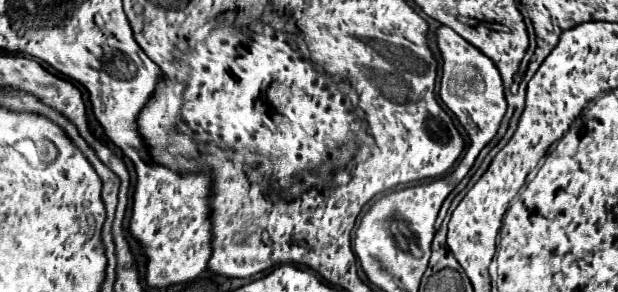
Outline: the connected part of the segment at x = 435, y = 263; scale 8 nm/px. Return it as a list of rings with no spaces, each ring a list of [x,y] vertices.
[[[442,225],[440,231],[438,231],[436,237],[434,237],[434,243],[432,243],[434,255],[432,255],[432,259],[430,259],[428,271],[440,271],[440,269],[444,269],[444,267],[456,267],[456,271],[460,271],[456,259],[444,249],[444,247],[446,247],[444,241],[446,241],[446,235],[444,235],[444,225]]]

